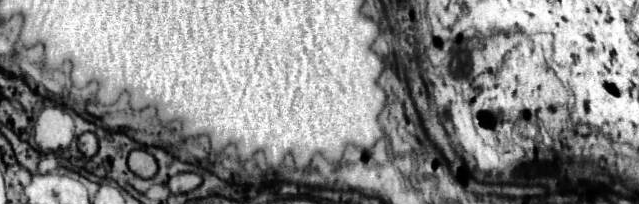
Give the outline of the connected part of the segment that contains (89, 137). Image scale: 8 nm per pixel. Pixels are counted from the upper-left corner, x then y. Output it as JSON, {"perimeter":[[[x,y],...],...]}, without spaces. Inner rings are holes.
{"perimeter":[[[83,133],[79,139],[77,139],[77,145],[79,145],[79,151],[85,155],[85,157],[93,157],[97,153],[97,137],[93,133]]]}

